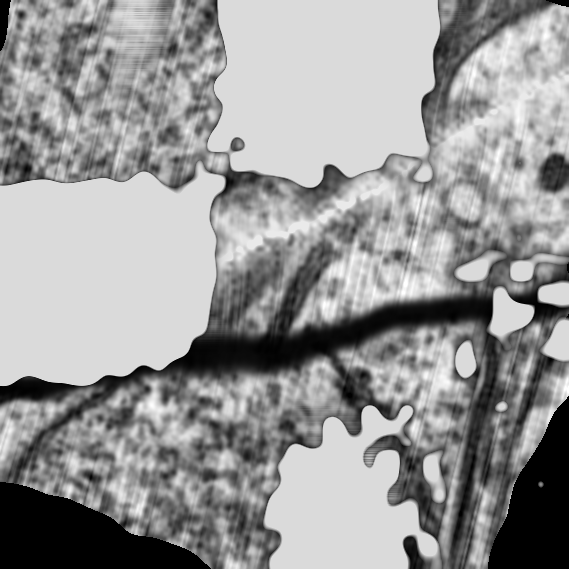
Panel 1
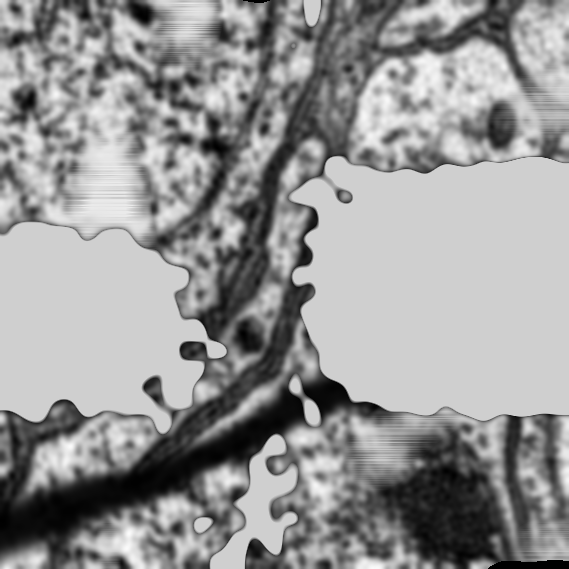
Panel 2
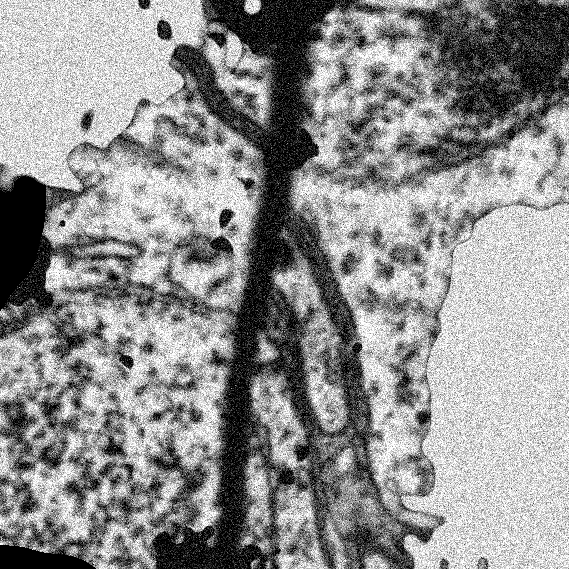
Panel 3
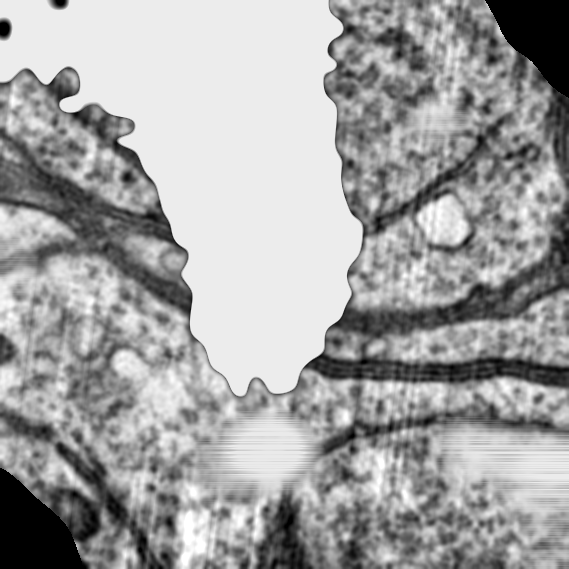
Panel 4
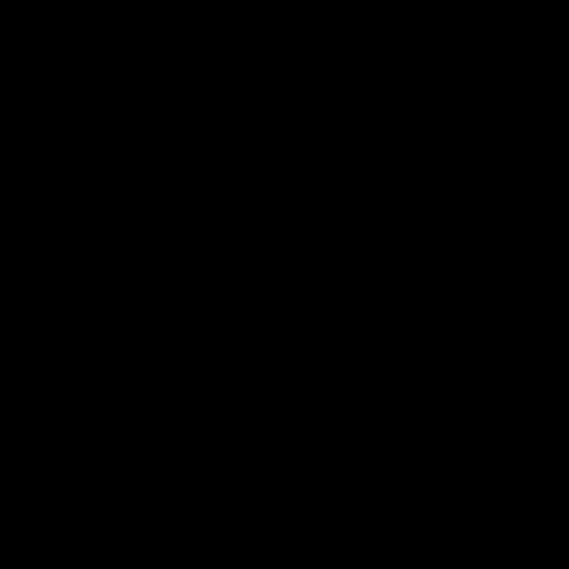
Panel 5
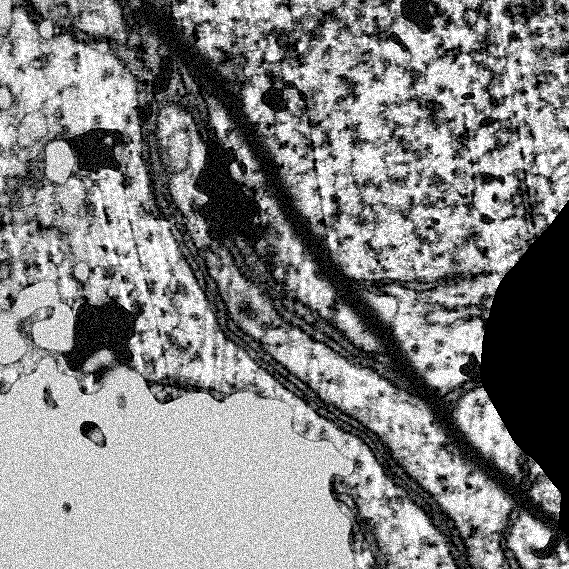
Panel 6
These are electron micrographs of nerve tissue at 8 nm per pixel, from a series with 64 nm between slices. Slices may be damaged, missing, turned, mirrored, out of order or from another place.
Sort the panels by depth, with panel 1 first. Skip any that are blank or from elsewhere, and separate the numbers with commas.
1, 4, 6, 2, 3

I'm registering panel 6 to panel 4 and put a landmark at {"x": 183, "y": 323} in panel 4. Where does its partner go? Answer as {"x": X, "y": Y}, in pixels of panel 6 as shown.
{"x": 139, "y": 198}

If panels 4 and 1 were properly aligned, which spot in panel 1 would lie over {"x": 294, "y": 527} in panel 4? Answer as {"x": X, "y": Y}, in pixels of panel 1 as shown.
{"x": 345, "y": 401}

